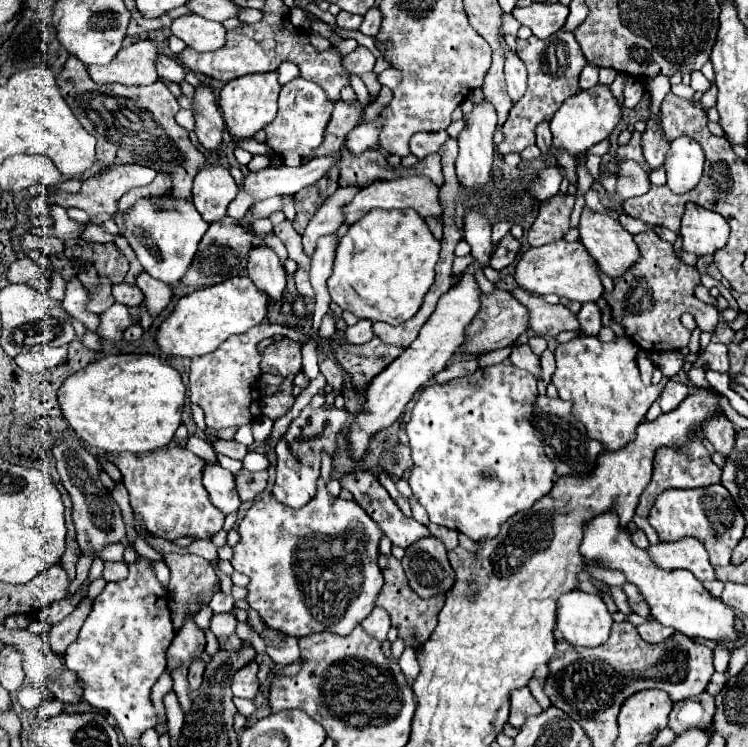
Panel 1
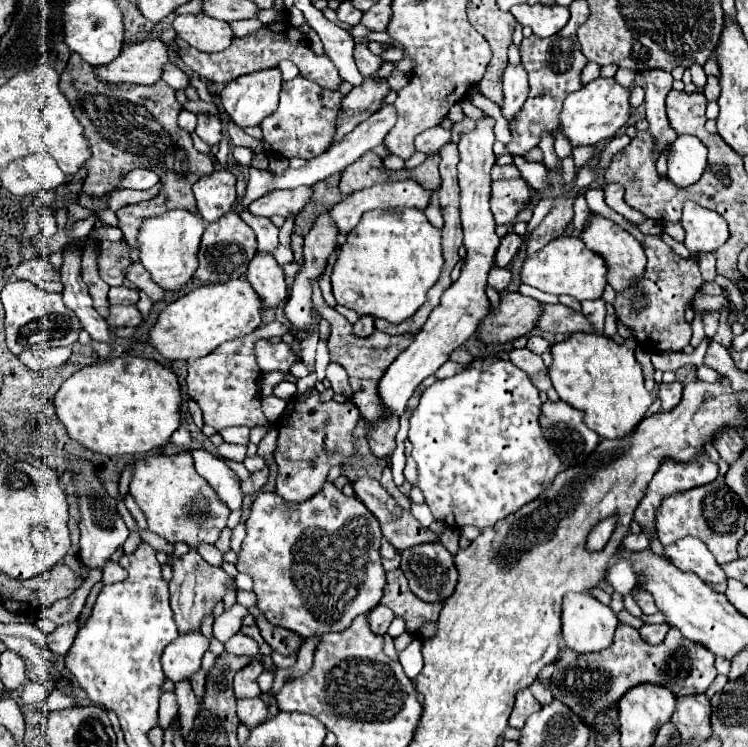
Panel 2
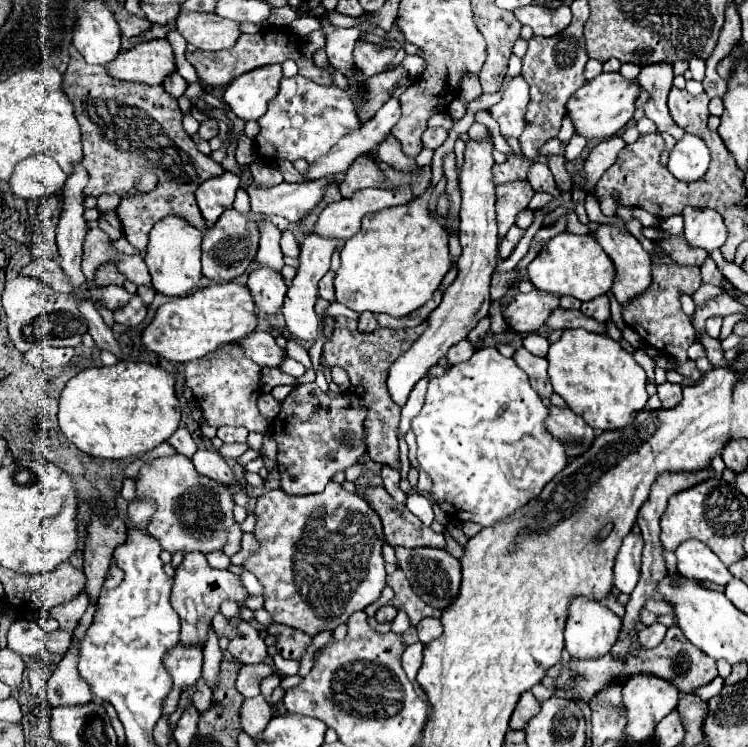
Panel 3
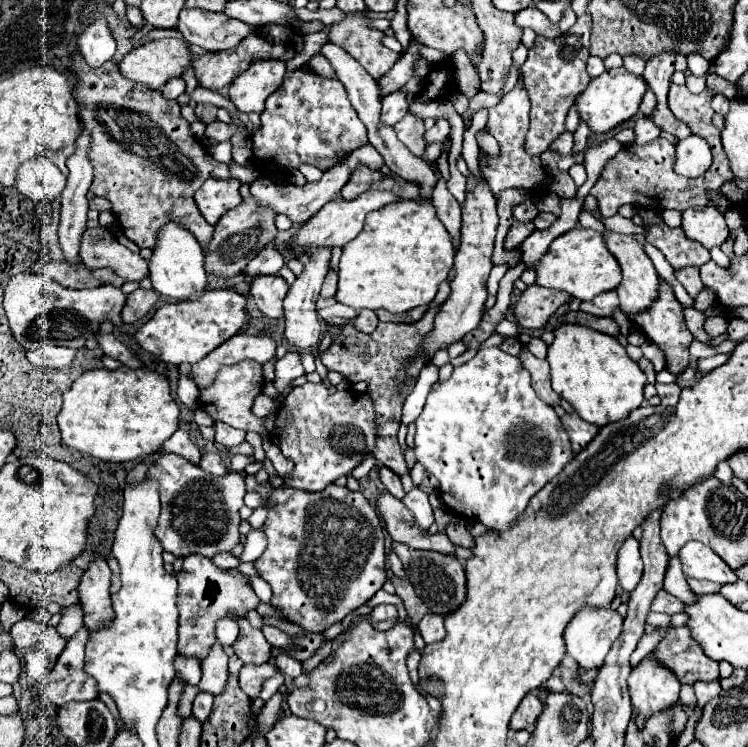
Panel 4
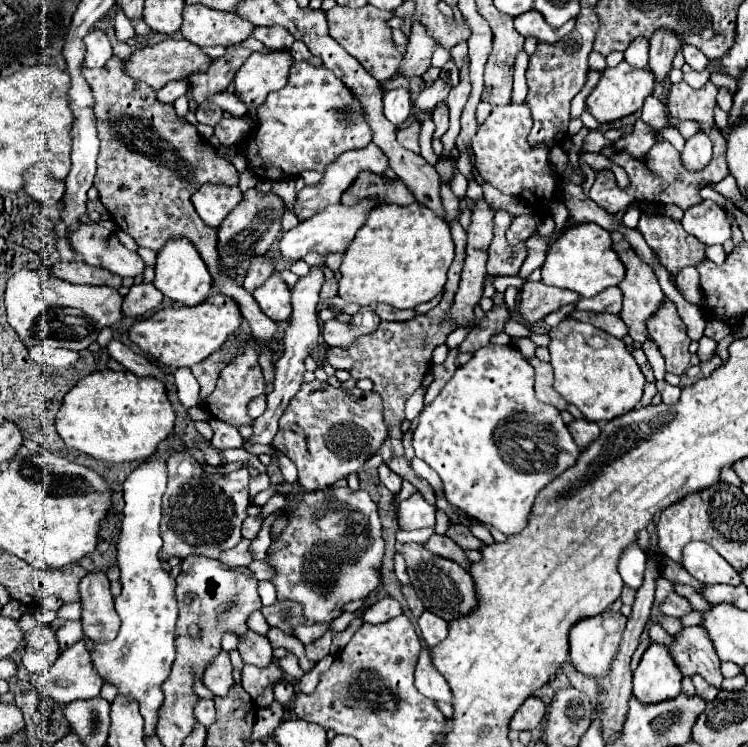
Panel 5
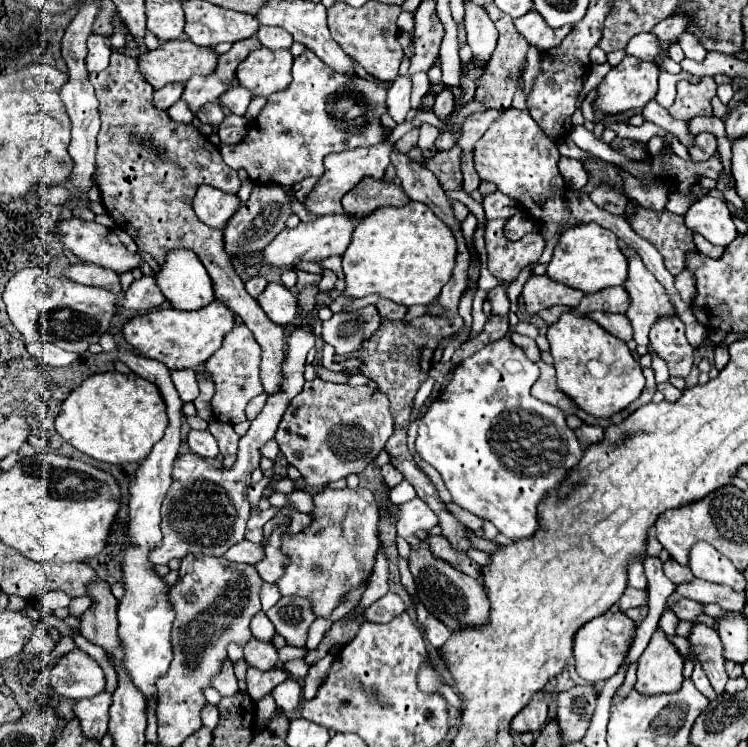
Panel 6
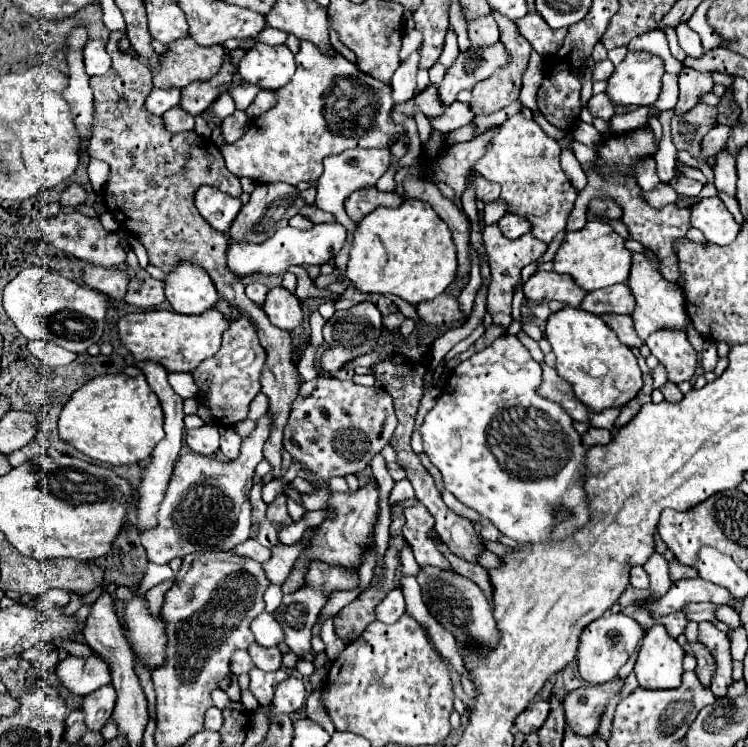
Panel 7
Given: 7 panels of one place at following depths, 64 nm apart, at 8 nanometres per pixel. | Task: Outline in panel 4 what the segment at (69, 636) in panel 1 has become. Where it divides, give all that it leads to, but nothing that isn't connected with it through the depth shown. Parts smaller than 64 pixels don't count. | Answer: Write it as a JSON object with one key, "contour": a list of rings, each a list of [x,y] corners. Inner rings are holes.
{"contour":[[[52,626],[46,628],[46,632],[42,634],[40,644],[38,644],[38,648],[44,650],[46,654],[50,654],[50,656],[60,656],[60,652],[64,650],[64,646],[66,646],[66,642],[58,636],[56,628],[52,628]]]}

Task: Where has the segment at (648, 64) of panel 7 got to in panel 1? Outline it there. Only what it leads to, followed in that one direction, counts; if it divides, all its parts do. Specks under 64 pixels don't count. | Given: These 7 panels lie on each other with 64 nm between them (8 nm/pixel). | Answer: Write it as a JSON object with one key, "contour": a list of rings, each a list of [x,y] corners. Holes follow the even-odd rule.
{"contour":[[[596,84],[588,90],[576,92],[576,96],[570,96],[560,106],[560,110],[556,112],[556,116],[550,122],[550,130],[552,130],[552,136],[554,136],[552,156],[556,156],[560,148],[568,150],[570,154],[578,154],[578,152],[588,150],[596,142],[606,140],[612,134],[612,130],[618,126],[620,120],[622,120],[622,106],[614,98],[614,94],[610,92],[610,86]]]}

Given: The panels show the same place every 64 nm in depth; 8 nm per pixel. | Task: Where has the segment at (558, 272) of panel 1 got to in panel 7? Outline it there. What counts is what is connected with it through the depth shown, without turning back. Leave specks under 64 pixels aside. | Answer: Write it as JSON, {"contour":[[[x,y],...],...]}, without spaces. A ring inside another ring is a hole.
{"contour":[[[600,220],[588,222],[582,230],[566,234],[562,246],[554,256],[554,272],[570,274],[576,280],[576,284],[588,292],[618,282],[626,282],[630,266],[632,266],[632,252],[626,248],[626,240],[620,234],[616,234],[610,224],[604,224]]]}

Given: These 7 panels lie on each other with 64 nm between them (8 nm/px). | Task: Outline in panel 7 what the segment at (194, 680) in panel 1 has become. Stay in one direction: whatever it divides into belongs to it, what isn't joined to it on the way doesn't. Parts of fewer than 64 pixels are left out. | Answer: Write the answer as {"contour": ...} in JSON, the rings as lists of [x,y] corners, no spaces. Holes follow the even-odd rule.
{"contour":[[[210,708],[206,712],[206,724],[208,730],[220,730],[222,728],[222,712],[218,708]]]}

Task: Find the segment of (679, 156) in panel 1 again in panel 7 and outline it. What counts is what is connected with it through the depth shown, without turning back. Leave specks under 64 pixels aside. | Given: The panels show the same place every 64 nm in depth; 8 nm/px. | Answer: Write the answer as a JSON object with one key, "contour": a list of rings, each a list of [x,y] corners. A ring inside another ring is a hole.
{"contour":[[[718,124],[712,132],[708,132],[702,140],[702,146],[704,146],[704,154],[706,156],[714,156],[718,154],[720,150],[726,148],[728,144],[728,136],[732,136],[732,126],[728,124]]]}

